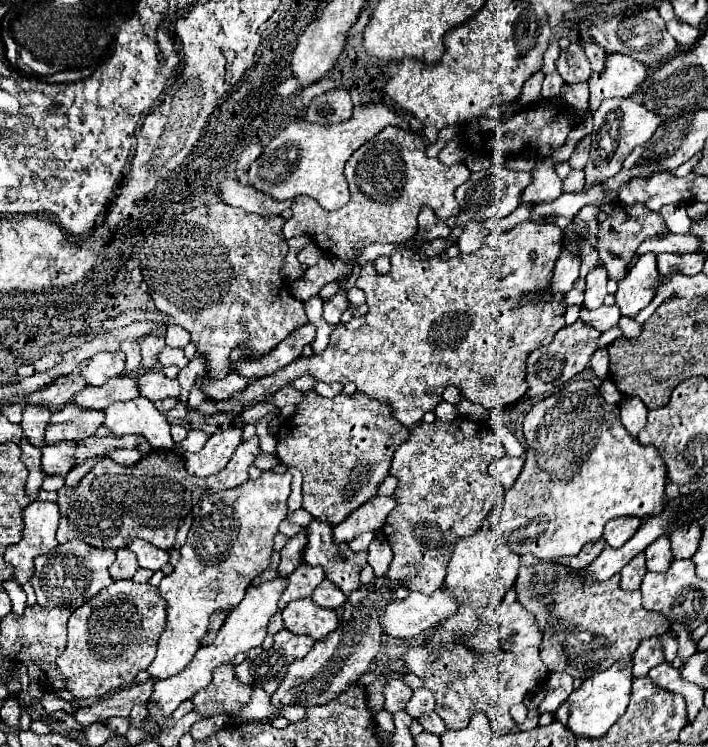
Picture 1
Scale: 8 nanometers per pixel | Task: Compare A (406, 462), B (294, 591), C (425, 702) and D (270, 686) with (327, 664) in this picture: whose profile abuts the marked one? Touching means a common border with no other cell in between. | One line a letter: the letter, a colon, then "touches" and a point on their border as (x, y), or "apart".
A: touches (393, 579)
B: apart
C: apart
D: touches (290, 664)

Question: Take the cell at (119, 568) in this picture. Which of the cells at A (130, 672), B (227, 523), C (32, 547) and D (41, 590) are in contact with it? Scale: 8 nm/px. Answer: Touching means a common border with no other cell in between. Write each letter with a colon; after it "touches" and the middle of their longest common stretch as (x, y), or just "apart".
A: touches (122, 579)
B: apart
C: apart
D: touches (111, 564)

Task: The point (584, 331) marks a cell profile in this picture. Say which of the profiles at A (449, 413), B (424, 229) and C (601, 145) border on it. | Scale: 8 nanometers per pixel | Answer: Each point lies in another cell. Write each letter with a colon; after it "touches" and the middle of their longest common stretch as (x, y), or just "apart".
A: apart
B: apart
C: apart

